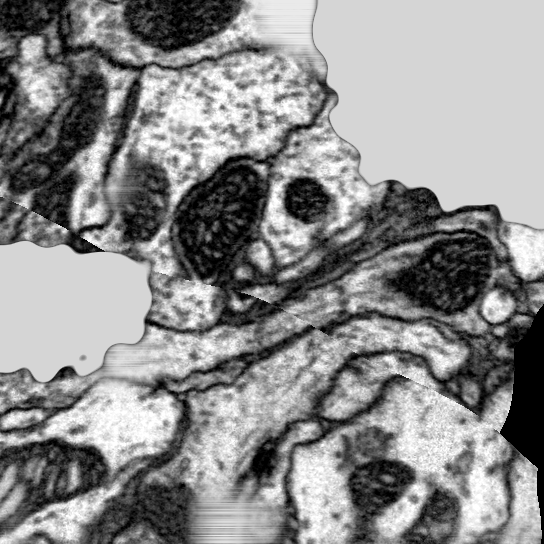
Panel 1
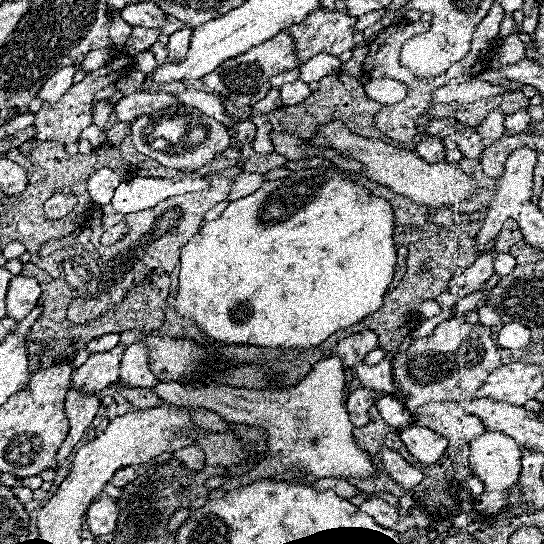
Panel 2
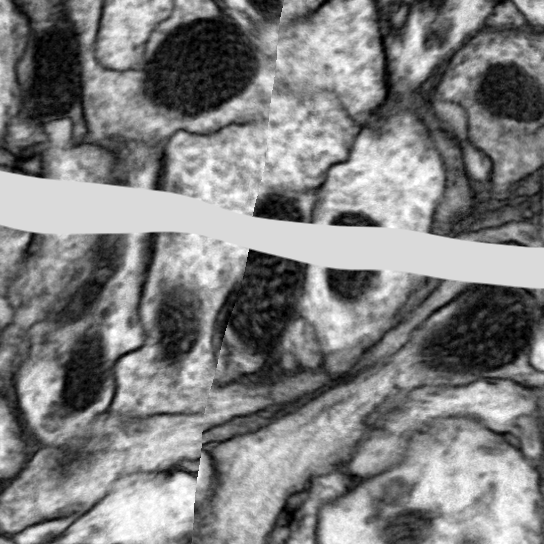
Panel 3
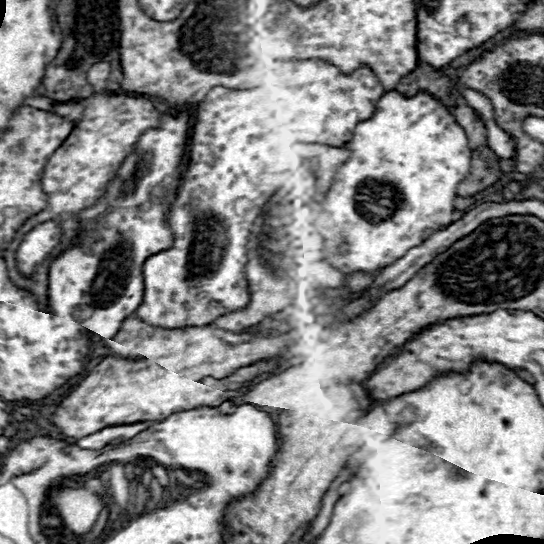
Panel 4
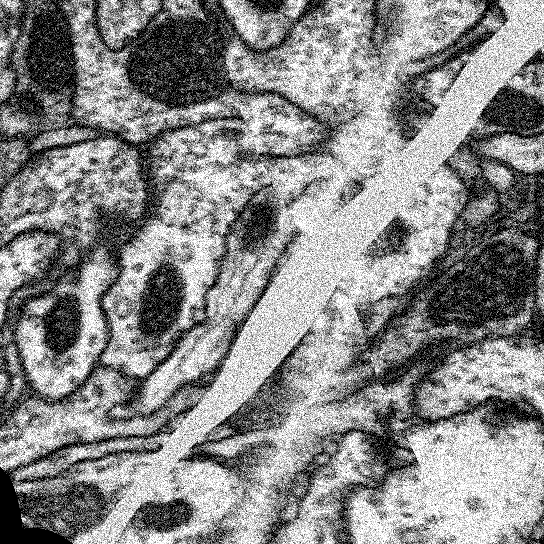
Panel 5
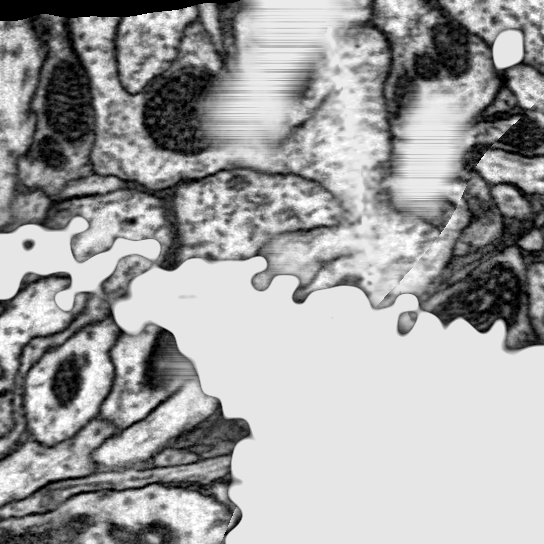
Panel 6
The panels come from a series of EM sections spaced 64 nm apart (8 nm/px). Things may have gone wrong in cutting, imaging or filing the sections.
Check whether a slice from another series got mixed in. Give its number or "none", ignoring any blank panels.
2

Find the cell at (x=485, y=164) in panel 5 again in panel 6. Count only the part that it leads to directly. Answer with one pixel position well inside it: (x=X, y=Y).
(x=513, y=205)

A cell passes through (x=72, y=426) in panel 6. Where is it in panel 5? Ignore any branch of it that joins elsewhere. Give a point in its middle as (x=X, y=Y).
(x=57, y=340)

